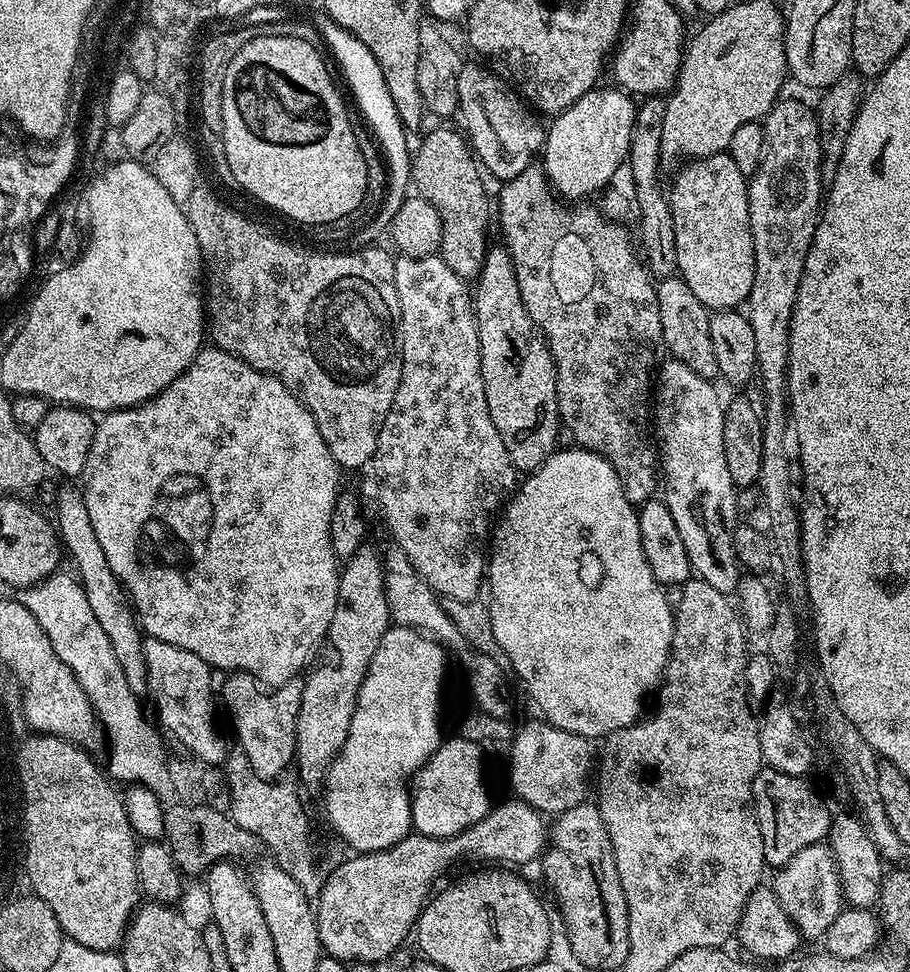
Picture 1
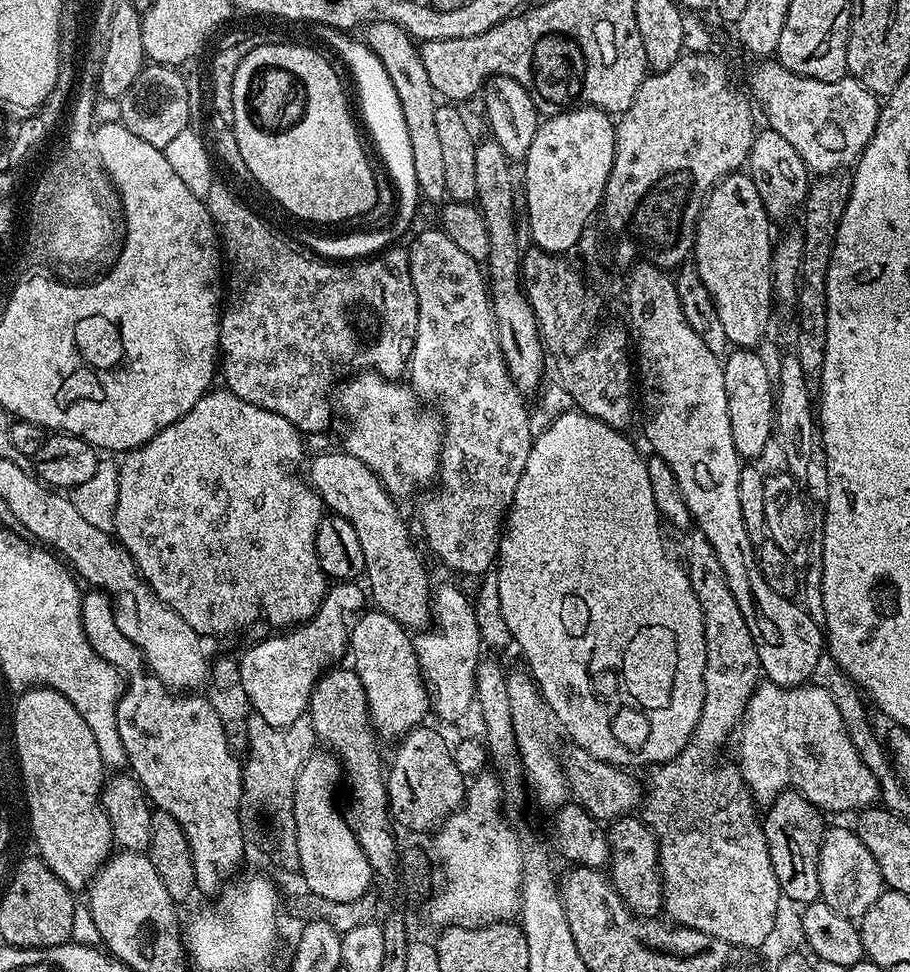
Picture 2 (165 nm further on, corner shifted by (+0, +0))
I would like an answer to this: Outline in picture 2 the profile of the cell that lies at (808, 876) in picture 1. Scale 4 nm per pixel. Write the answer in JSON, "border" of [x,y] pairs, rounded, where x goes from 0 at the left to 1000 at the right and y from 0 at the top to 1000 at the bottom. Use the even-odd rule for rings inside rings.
{"border":[[[911,851],[907,855],[899,883],[899,907],[901,925],[933,944],[949,943],[974,914],[965,895],[965,887],[960,887],[960,879],[952,874],[952,870],[941,861],[935,851]]]}

